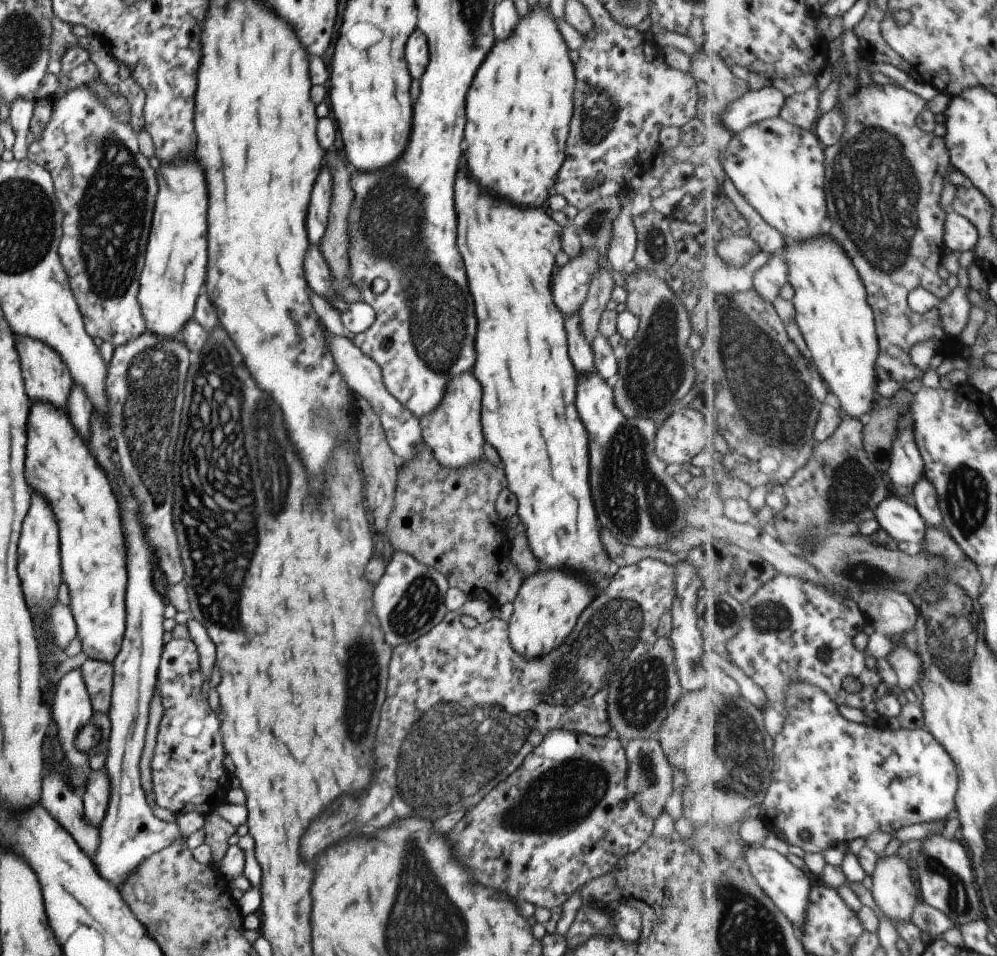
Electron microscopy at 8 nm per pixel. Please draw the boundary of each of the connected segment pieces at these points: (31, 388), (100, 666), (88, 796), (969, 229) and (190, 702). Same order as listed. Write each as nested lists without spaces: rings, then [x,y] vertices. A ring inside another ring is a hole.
[[[15,335],[15,344],[22,364],[26,394],[30,396],[30,400],[38,400],[40,403],[50,403],[52,407],[66,409],[73,378],[63,358],[51,346],[31,336]]]
[[[88,659],[80,667],[94,713],[108,714],[111,705],[113,663]]]
[[[106,768],[92,769],[88,782],[86,782],[86,794],[84,794],[84,808],[86,808],[86,820],[92,826],[99,827],[109,805],[111,797],[109,774]]]
[[[956,210],[950,212],[946,225],[946,244],[952,251],[962,253],[976,250],[980,239],[978,226]]]
[[[171,639],[164,645],[157,677],[164,709],[151,760],[154,799],[176,816],[194,811],[205,817],[226,803],[231,775],[224,767],[221,723],[202,696],[204,679],[195,642]]]

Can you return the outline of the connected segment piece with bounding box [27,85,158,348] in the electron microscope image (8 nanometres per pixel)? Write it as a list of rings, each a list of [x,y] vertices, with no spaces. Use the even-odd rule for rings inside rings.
[[[86,85],[62,95],[56,92],[51,103],[50,121],[42,136],[30,145],[27,158],[49,170],[56,198],[64,211],[58,252],[82,313],[85,329],[92,338],[100,338],[115,348],[121,347],[147,330],[137,296],[153,221],[154,196],[158,192],[157,174],[140,152],[137,134],[131,124],[119,121]],[[82,216],[86,216],[84,224],[86,232],[90,232],[90,246],[88,238],[84,240],[82,236]]]

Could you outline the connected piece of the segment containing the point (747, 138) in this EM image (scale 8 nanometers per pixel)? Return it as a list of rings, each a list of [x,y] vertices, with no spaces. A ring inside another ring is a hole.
[[[780,116],[763,120],[728,137],[722,161],[740,192],[772,226],[785,234],[788,244],[805,243],[806,239],[817,239],[826,234],[831,223],[825,149],[815,130],[806,130]]]

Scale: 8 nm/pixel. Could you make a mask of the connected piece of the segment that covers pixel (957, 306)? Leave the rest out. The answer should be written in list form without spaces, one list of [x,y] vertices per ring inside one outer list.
[[[972,285],[968,289],[958,286],[952,295],[946,299],[941,299],[939,302],[946,332],[952,334],[952,336],[963,337],[964,330],[970,322],[970,310],[972,310],[972,304],[968,300],[970,288],[972,288]]]

